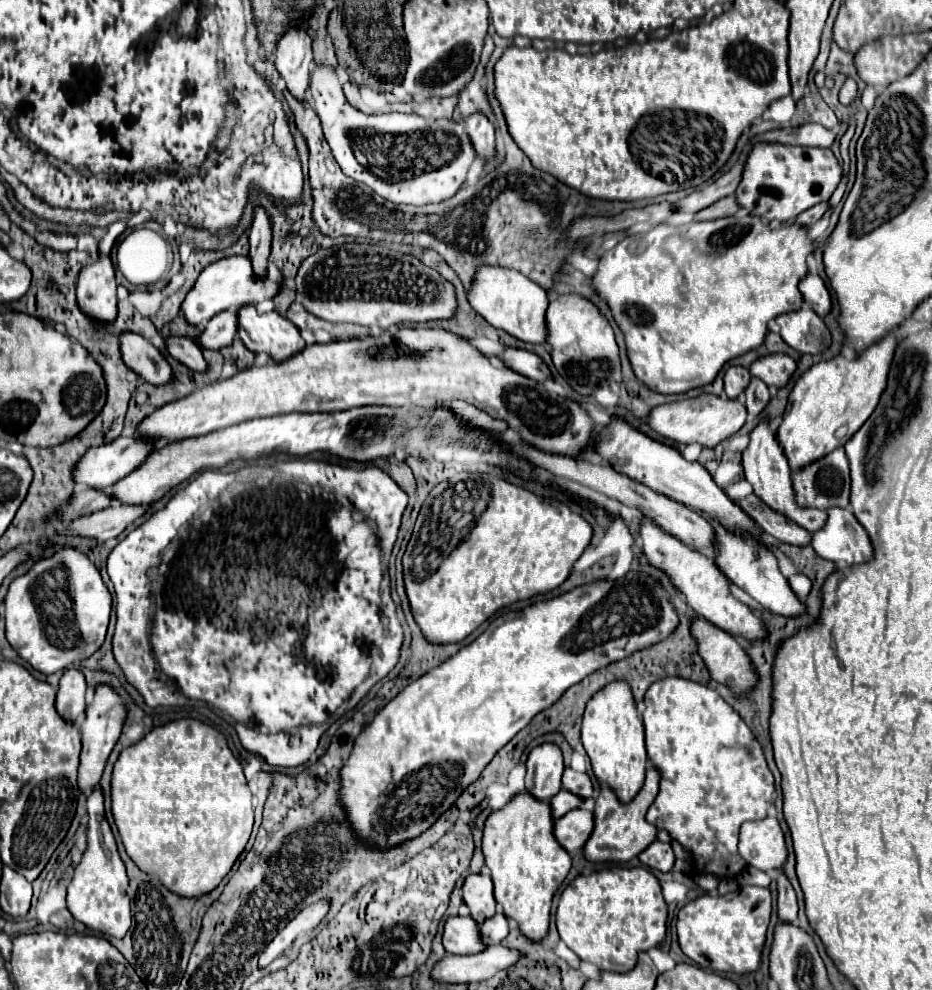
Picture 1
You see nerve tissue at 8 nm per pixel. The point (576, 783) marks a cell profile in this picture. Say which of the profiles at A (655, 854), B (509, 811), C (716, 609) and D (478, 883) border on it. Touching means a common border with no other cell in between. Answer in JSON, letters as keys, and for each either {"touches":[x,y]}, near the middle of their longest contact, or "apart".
{"A":"apart","B":"apart","C":"apart","D":"apart"}

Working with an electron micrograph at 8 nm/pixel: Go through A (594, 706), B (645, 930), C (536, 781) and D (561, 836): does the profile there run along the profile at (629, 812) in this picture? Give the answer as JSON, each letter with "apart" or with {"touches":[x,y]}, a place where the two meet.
{"A":{"touches":[635,795]},"B":{"touches":[615,863]},"C":"apart","D":{"touches":[592,829]}}

